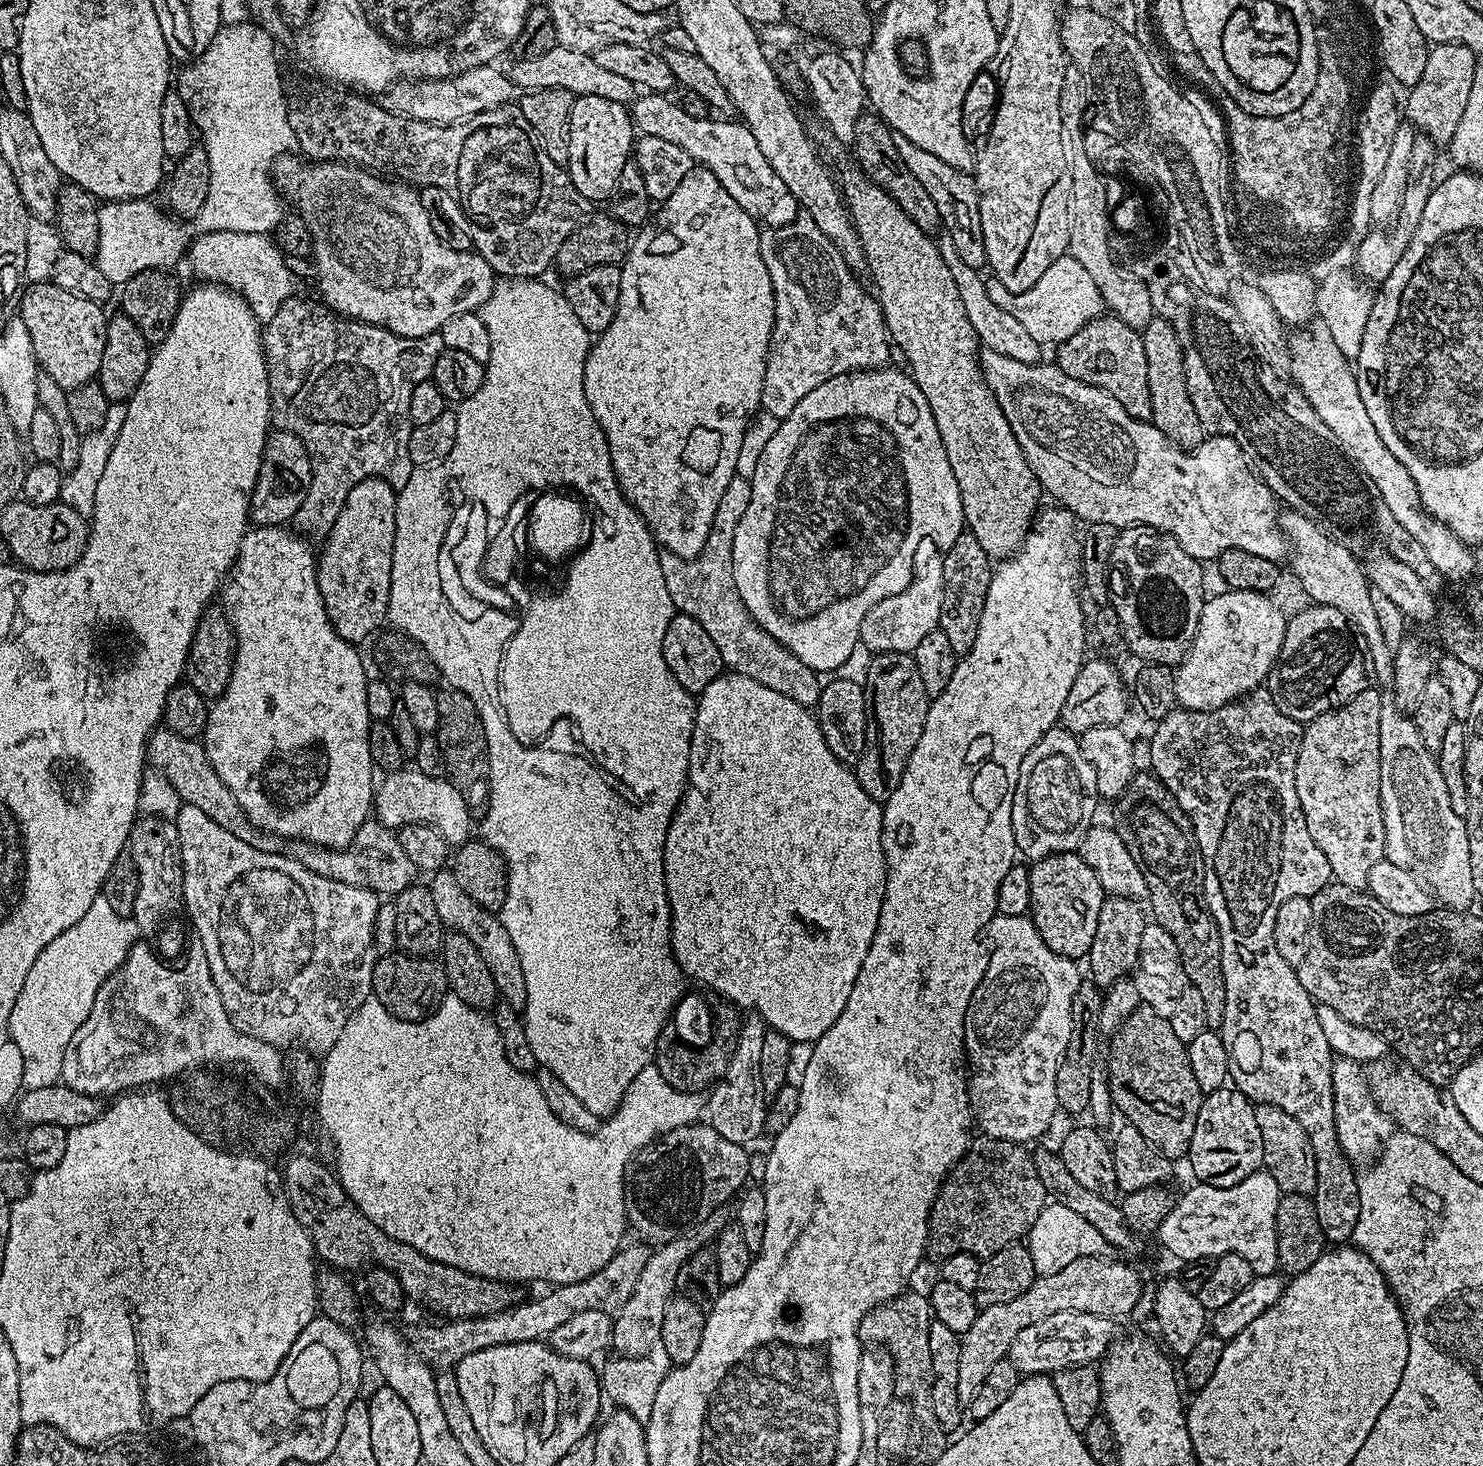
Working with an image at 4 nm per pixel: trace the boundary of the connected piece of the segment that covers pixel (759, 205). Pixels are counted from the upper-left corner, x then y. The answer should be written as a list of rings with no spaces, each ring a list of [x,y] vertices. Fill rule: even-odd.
[[[643,93],[630,106],[633,127],[643,136],[665,139],[682,147],[693,163],[711,170],[718,182],[726,187],[730,198],[742,210],[755,216],[767,227],[784,227],[799,215],[800,207],[786,184],[771,169],[763,157],[754,134],[741,121],[728,118],[694,119],[681,109],[679,101],[668,99],[663,93]]]

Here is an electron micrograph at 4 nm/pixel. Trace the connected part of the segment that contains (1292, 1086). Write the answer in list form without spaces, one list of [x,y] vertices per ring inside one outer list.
[[[1257,690],[1246,696],[1233,700],[1231,704],[1215,708],[1209,712],[1190,712],[1177,710],[1171,712],[1165,720],[1159,721],[1152,732],[1152,741],[1148,744],[1148,760],[1151,771],[1160,779],[1174,794],[1178,806],[1188,816],[1192,817],[1192,829],[1198,838],[1198,846],[1204,855],[1204,893],[1210,914],[1216,919],[1216,925],[1220,931],[1222,942],[1222,978],[1226,982],[1226,1010],[1222,1018],[1222,1026],[1218,1029],[1222,1042],[1226,1046],[1228,1055],[1228,1075],[1231,1083],[1243,1096],[1256,1104],[1273,1104],[1278,1110],[1286,1110],[1290,1118],[1298,1118],[1302,1122],[1302,1130],[1310,1138],[1310,1146],[1314,1146],[1314,1162],[1318,1166],[1318,1186],[1316,1187],[1315,1201],[1318,1210],[1318,1223],[1322,1225],[1322,1234],[1325,1241],[1332,1246],[1344,1246],[1351,1241],[1354,1234],[1354,1226],[1358,1226],[1358,1214],[1360,1213],[1360,1181],[1358,1172],[1353,1161],[1342,1150],[1336,1133],[1334,1122],[1334,1090],[1332,1089],[1332,1065],[1334,1053],[1332,1047],[1326,1042],[1326,1034],[1322,1034],[1322,1025],[1318,1023],[1316,1013],[1317,1003],[1310,994],[1298,982],[1296,968],[1282,954],[1278,954],[1278,946],[1274,946],[1274,918],[1278,918],[1278,910],[1286,898],[1298,898],[1307,896],[1309,898],[1322,890],[1332,880],[1330,862],[1326,862],[1326,854],[1318,850],[1314,838],[1310,838],[1310,830],[1306,830],[1306,818],[1302,814],[1302,806],[1298,802],[1298,786],[1296,785],[1296,763],[1304,737],[1304,724],[1301,721],[1290,718],[1278,710],[1278,706],[1272,700],[1272,693],[1268,690]]]

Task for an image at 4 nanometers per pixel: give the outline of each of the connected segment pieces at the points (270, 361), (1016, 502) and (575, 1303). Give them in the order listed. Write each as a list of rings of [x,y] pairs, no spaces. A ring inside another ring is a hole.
[[[287,300],[278,314],[263,325],[262,339],[272,399],[272,420],[277,429],[302,438],[312,463],[310,490],[302,506],[298,506],[294,528],[305,537],[323,538],[334,526],[346,494],[350,494],[358,482],[377,476],[391,488],[399,490],[406,486],[414,467],[408,449],[414,427],[410,418],[410,394],[418,382],[431,377],[434,362],[438,362],[438,354],[442,354],[445,346],[439,332],[406,338],[379,328],[377,324],[349,320],[313,300]]]
[[[858,166],[851,167],[841,170],[838,187],[864,251],[866,272],[872,275],[876,283],[874,296],[884,315],[884,327],[891,343],[900,347],[912,380],[920,387],[922,394],[926,394],[926,402],[930,402],[942,446],[946,446],[946,458],[950,458],[950,470],[954,470],[954,478],[958,478],[958,494],[962,498],[967,531],[978,538],[989,560],[1003,562],[1016,555],[1038,515],[1042,497],[1040,483],[1022,454],[1022,446],[1018,446],[1014,430],[1010,430],[1010,422],[1006,422],[1006,414],[1002,414],[996,395],[988,387],[986,373],[980,367],[982,345],[962,307],[953,275],[940,253],[939,243],[929,233],[914,226],[914,222],[906,218],[890,194],[874,184],[863,170]]]
[[[644,1242],[636,1243],[640,1244],[625,1243],[619,1252],[611,1253],[605,1259],[608,1261],[597,1272],[592,1270],[579,1278],[569,1279],[572,1280],[569,1284],[560,1284],[553,1292],[548,1292],[545,1296],[538,1297],[537,1300],[524,1298],[498,1314],[475,1316],[472,1320],[444,1322],[441,1328],[420,1328],[416,1332],[416,1344],[414,1340],[415,1351],[433,1369],[452,1370],[462,1362],[462,1358],[466,1358],[466,1354],[474,1354],[478,1350],[489,1349],[490,1346],[504,1346],[514,1342],[530,1342],[531,1340],[543,1341],[553,1332],[555,1327],[562,1326],[569,1318],[574,1318],[574,1314],[583,1314],[586,1310],[602,1310],[609,1314],[615,1314],[622,1306],[626,1306],[626,1302],[630,1302],[630,1294],[634,1294],[634,1286],[648,1261],[649,1245]]]

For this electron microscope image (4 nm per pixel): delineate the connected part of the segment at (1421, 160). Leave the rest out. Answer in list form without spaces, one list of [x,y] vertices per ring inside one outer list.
[[[1417,133],[1415,142],[1411,146],[1409,171],[1406,180],[1406,190],[1402,196],[1402,204],[1398,208],[1397,218],[1389,225],[1388,231],[1390,236],[1383,236],[1383,231],[1372,230],[1376,232],[1370,233],[1362,243],[1360,241],[1356,246],[1356,260],[1360,271],[1365,272],[1370,279],[1375,282],[1382,282],[1386,279],[1390,272],[1394,270],[1394,266],[1398,262],[1398,258],[1402,258],[1405,253],[1406,246],[1410,244],[1411,238],[1414,236],[1414,230],[1418,230],[1418,225],[1422,220],[1422,213],[1426,210],[1426,201],[1430,198],[1430,194],[1436,185],[1436,177],[1434,178],[1434,168],[1436,166],[1436,152],[1438,146],[1433,143],[1432,139],[1424,133]]]

